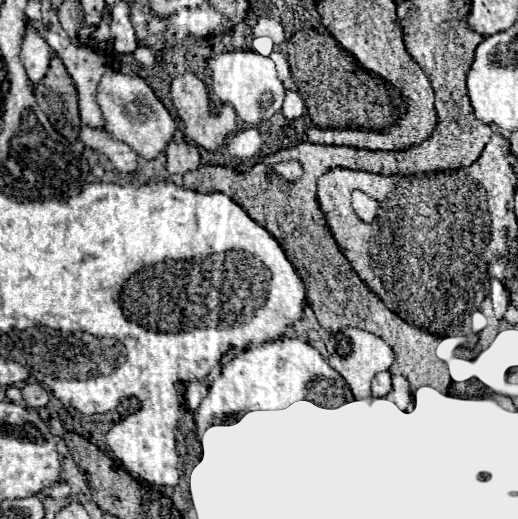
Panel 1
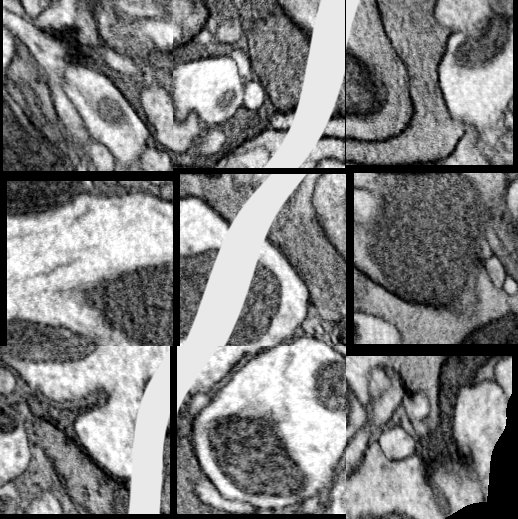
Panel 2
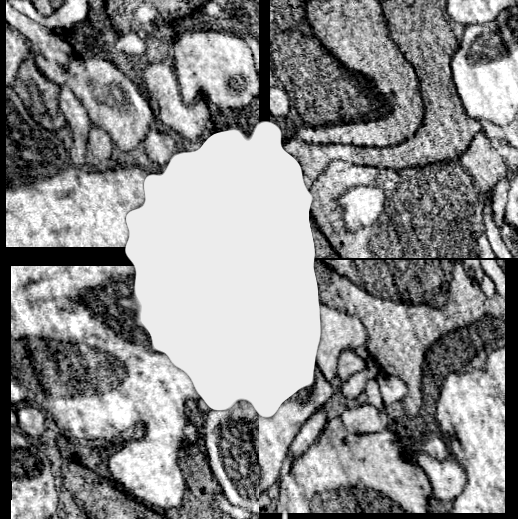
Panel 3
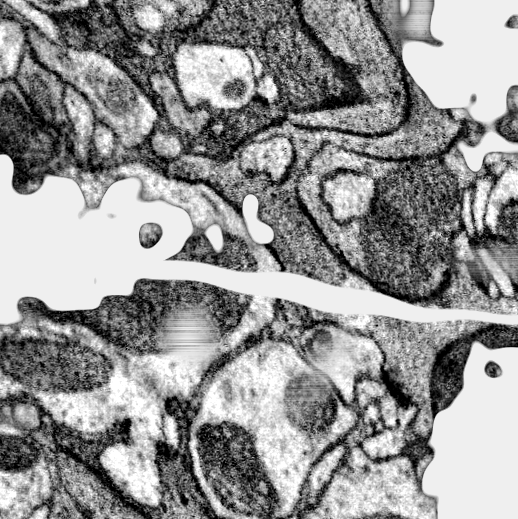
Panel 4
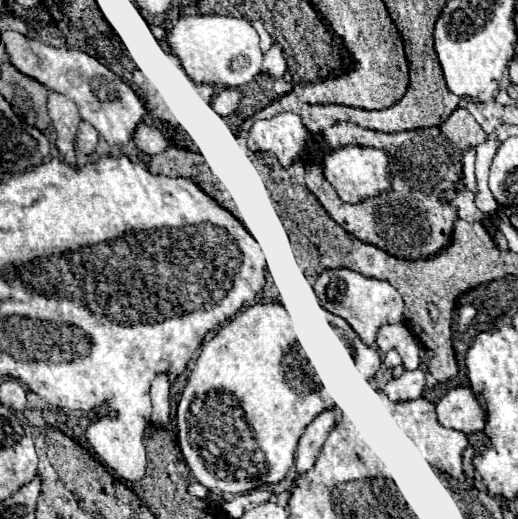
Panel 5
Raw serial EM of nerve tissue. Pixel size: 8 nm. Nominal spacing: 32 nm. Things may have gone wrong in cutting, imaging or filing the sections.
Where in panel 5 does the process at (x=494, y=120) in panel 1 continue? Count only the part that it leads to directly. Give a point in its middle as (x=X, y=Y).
(x=473, y=40)

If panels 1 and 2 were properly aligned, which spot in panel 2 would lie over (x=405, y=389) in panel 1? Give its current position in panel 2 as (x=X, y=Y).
(x=399, y=382)

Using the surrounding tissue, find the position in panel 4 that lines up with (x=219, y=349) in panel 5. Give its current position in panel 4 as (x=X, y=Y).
(x=225, y=383)

